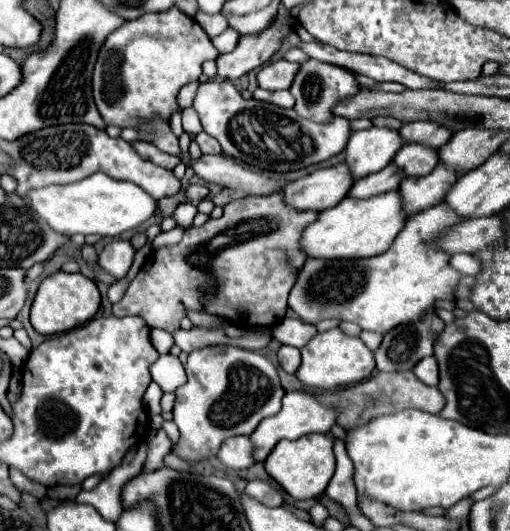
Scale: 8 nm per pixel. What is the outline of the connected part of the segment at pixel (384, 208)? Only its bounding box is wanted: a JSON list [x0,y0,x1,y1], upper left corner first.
[302,191,406,259]

